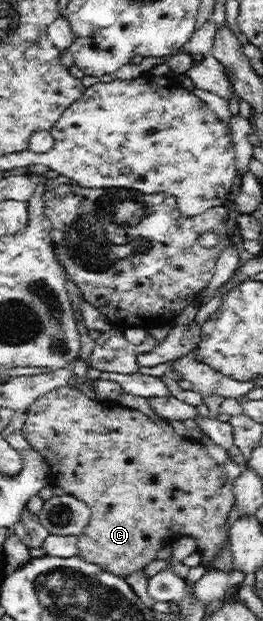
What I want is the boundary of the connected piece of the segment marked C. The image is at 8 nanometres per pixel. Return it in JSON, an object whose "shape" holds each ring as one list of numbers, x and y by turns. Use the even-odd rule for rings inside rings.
{"shape":[[66,384,60,388,54,388,38,398,28,406,28,414,23,426,20,428,21,434,26,438,28,444,39,455,44,457,49,466,48,478,49,484,52,486,60,486,68,491,68,495,75,496,83,500,91,508,91,517,88,526,77,536,77,555,81,559,92,564,99,564,108,572,116,573,118,576,125,577,126,574,144,568,152,560,156,559,156,552,163,541,173,542,181,536,191,536,196,541,197,551,201,556,201,564,206,567,206,573,211,573,217,570,215,560,226,550,229,542,229,524,230,513,234,510,234,493,233,483,231,483,226,474,224,466,218,466,207,453,207,447,201,444,198,440,187,438,180,438,174,431,172,424,168,419,152,420,150,416,141,413,138,410,127,410,116,408,109,409,104,406,104,400,94,401,90,400,76,389]]}

